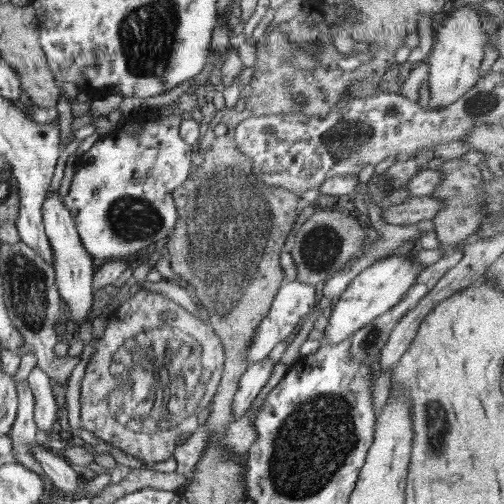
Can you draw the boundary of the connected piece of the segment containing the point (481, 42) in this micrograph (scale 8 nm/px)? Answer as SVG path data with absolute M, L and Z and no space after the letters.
M473 4L447 8L448 18L442 26L434 30L434 50L427 57L430 64L428 86L430 89L429 105L432 110L440 110L456 102L465 92L476 84L480 71L480 63L484 58L486 46L485 32L482 30L482 18Z

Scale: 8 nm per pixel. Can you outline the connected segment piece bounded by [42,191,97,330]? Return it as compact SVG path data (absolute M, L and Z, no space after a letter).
M48 192L46 201L42 203L43 225L46 236L52 245L54 251L54 272L55 272L55 286L59 292L59 298L66 302L69 307L69 318L79 325L79 330L82 322L89 318L92 310L92 304L97 296L92 288L92 281L94 276L94 264L92 257L80 240L74 219L68 211L68 207L64 205L64 198L60 198L57 192Z

